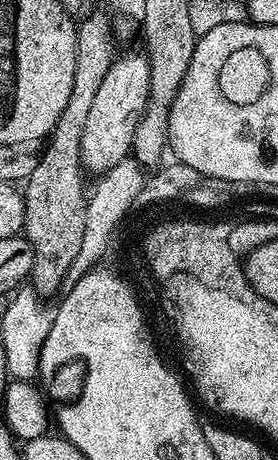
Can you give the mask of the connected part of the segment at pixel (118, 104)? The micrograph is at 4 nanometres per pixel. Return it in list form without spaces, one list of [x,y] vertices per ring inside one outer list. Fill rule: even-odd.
[[[145,53],[115,57],[114,62],[100,80],[100,92],[92,100],[88,120],[84,120],[82,133],[82,164],[94,176],[101,176],[124,160],[134,145],[134,133],[150,97],[150,61]]]

